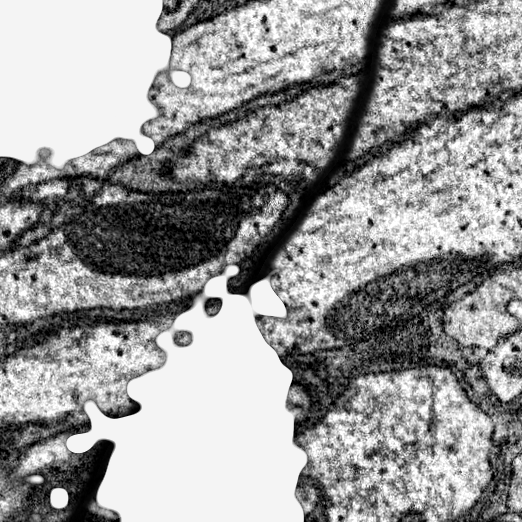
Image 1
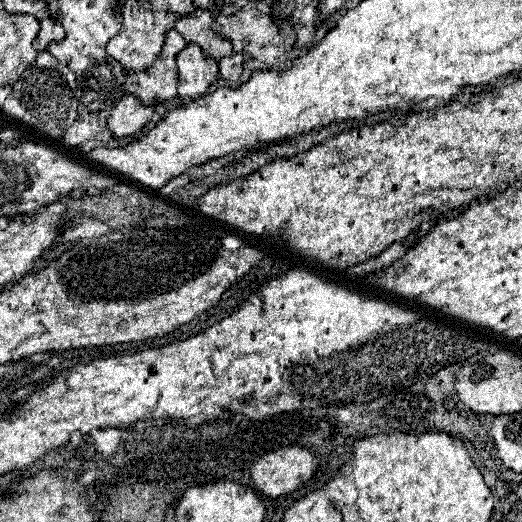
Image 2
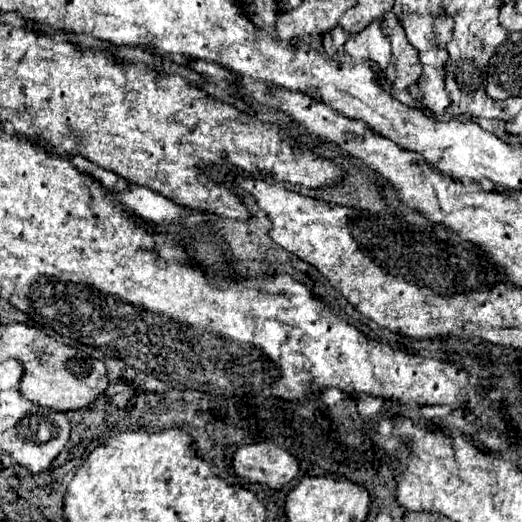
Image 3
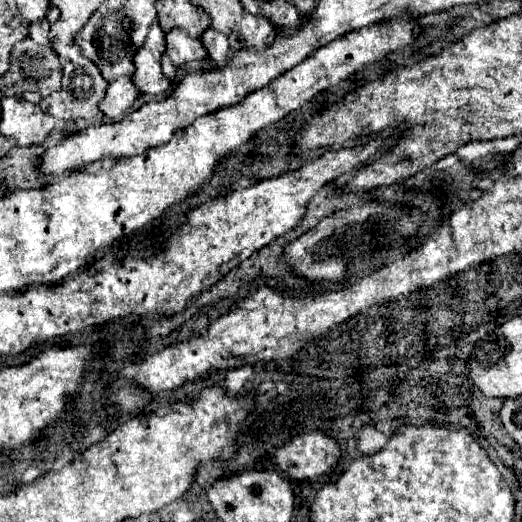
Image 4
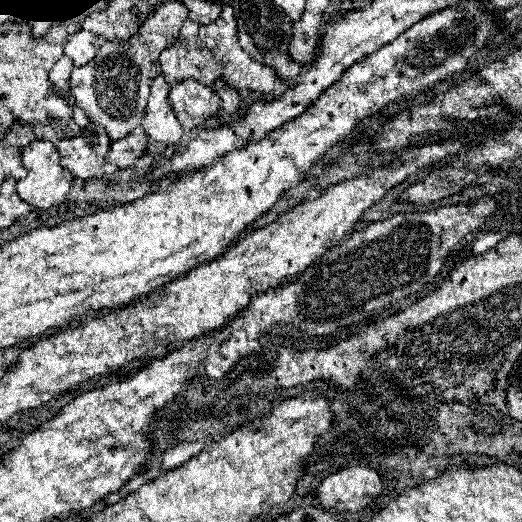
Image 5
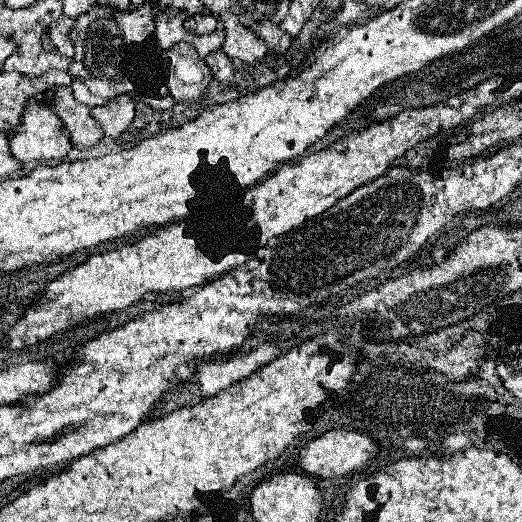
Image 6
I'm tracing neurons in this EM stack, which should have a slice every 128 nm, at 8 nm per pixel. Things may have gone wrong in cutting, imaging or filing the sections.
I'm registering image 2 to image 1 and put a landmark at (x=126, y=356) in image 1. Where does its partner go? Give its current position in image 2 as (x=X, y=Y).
(x=86, y=396)

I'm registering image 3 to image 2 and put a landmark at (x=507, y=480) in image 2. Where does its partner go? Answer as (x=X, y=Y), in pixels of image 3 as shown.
(x=61, y=471)

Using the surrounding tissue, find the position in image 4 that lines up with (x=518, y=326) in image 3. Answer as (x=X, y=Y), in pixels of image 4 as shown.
(x=38, y=325)

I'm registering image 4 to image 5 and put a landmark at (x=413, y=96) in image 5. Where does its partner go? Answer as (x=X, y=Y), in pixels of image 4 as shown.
(x=405, y=66)

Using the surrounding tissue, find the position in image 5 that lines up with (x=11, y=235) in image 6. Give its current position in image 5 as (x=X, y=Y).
(x=29, y=287)

